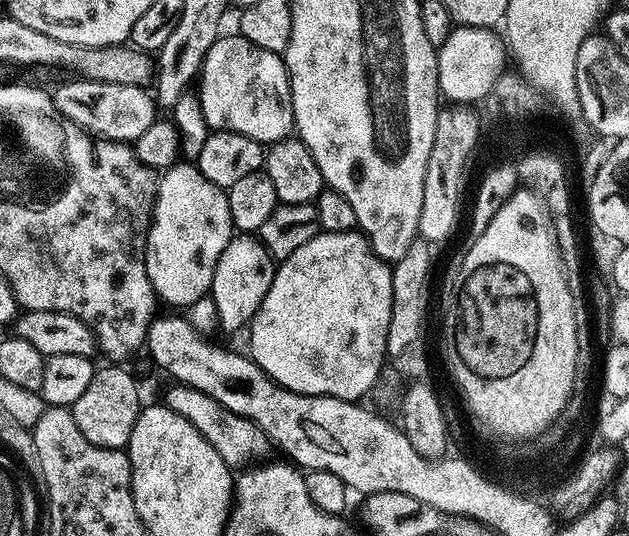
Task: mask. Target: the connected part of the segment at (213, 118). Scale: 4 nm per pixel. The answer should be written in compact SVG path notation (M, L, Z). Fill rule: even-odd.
M241 35L217 38L204 55L199 82L200 109L209 129L246 134L265 146L293 135L292 87L281 53L262 50Z

